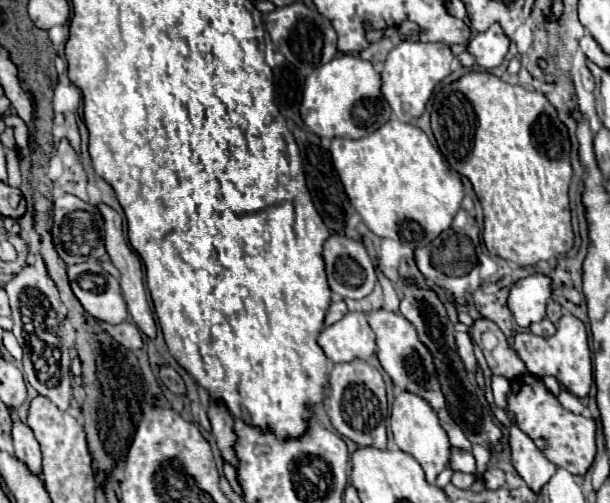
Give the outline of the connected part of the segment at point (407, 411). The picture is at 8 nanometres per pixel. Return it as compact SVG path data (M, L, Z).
M399 393L393 401L393 409L391 409L391 431L393 431L393 439L395 445L413 455L419 465L425 471L425 477L429 483L435 483L437 475L447 467L449 463L449 455L451 455L451 443L449 437L445 433L445 429L439 425L439 419L435 417L435 411L431 409L431 405L427 405L427 401L423 401L421 397L415 397L413 393Z

